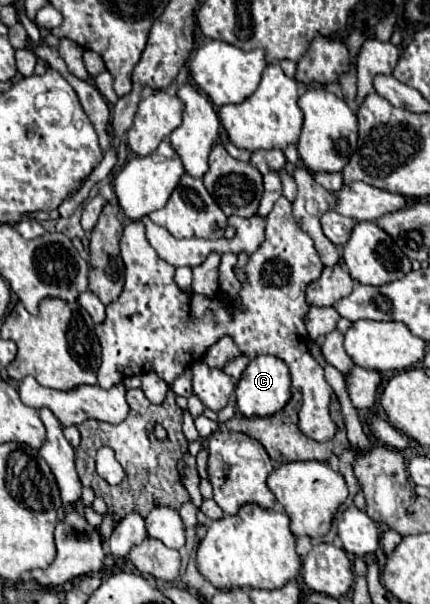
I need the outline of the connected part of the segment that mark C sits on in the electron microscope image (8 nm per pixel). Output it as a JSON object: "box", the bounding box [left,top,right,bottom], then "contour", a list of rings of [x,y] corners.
{"box":[235,354,291,418],"contour":[[[271,354],[255,356],[243,370],[235,388],[235,396],[237,396],[237,406],[241,414],[247,414],[249,418],[279,412],[291,398],[291,376],[289,376],[287,364],[281,358],[271,356]]]}

